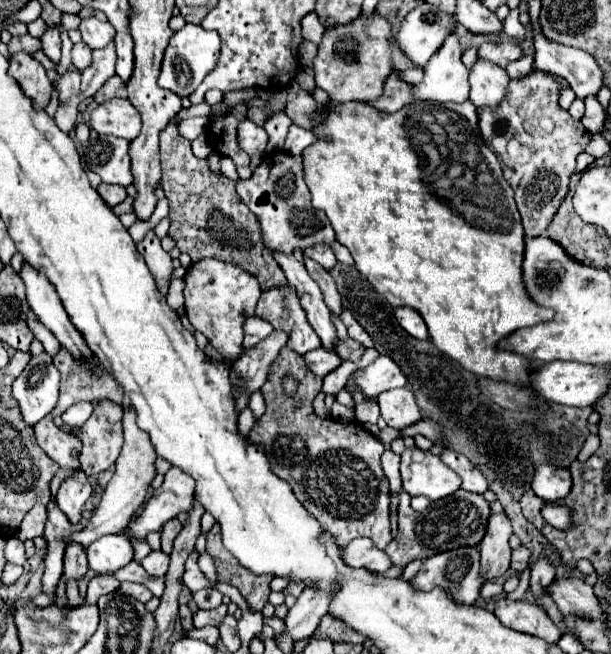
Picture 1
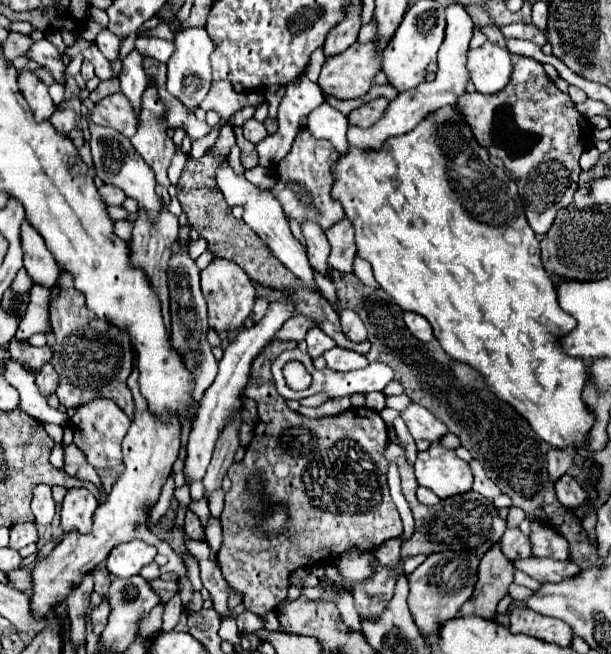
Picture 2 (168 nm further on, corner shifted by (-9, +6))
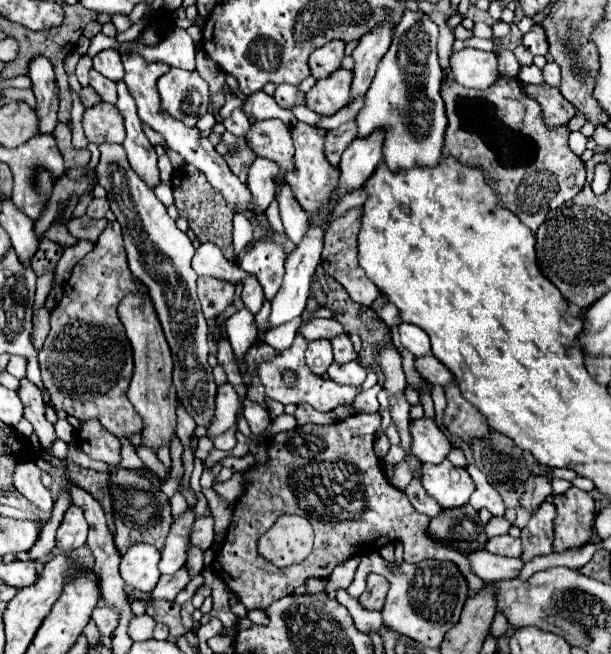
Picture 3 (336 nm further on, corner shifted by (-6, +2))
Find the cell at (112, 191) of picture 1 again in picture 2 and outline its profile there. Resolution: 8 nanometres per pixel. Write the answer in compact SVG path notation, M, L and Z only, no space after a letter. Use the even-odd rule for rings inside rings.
M111 184L101 186L99 194L101 194L101 200L105 202L105 206L121 206L123 200L125 200L125 194L119 188L111 186Z

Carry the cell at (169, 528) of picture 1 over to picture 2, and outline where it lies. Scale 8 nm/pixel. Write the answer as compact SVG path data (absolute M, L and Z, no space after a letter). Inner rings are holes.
M189 510L189 512L187 512L187 516L185 516L185 532L187 532L191 538L195 538L195 540L205 540L203 524L201 524L199 516L197 516L197 514L193 514L191 510Z

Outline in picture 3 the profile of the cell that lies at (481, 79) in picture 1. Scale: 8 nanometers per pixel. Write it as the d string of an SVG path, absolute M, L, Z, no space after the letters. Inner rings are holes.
M464 48L452 54L450 66L452 66L456 82L466 88L486 90L498 80L496 52Z

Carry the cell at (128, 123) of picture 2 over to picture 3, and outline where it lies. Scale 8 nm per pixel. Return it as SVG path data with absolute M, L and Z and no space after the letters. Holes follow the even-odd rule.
M100 102L92 108L86 108L84 112L84 132L86 138L94 144L104 144L104 142L120 142L126 138L126 128L122 114L114 104Z

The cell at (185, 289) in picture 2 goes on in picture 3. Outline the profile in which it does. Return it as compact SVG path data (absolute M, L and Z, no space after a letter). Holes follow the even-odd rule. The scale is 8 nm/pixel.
M102 144L98 150L100 162L96 164L96 178L108 194L110 210L122 224L130 272L148 288L170 344L174 356L174 386L178 392L178 402L186 408L198 426L204 426L214 412L216 382L208 364L208 324L196 296L198 274L190 266L196 248L192 246L190 238L178 230L176 220L168 216L164 204L154 196L148 184L134 172L122 144Z

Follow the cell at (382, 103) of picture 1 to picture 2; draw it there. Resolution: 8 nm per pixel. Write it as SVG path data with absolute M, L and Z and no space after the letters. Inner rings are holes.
M377 98L357 110L353 110L349 116L347 116L347 122L349 126L359 126L359 128L369 128L371 124L375 124L379 120L379 116L385 112L389 100L385 98Z

